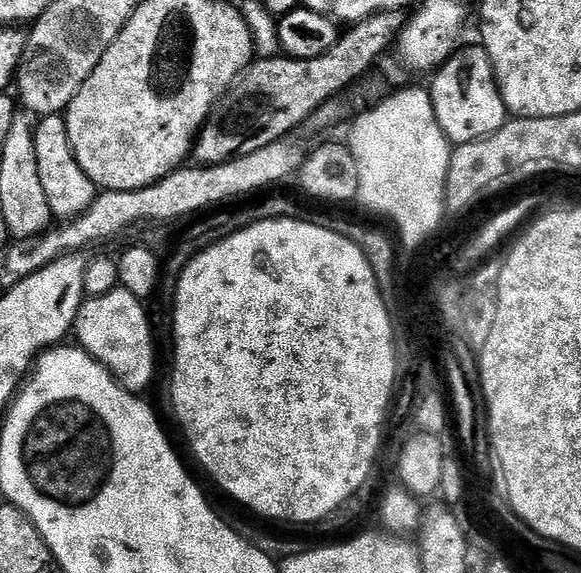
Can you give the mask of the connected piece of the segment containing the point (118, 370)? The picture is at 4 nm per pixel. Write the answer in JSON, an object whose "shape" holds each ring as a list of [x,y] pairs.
{"shape":[[[118,287],[101,297],[90,297],[85,300],[84,306],[78,311],[74,326],[74,337],[77,337],[79,348],[84,349],[99,363],[104,366],[116,379],[116,384],[121,385],[128,392],[137,395],[143,394],[143,389],[152,381],[156,373],[156,349],[152,346],[152,325],[148,322],[148,313],[144,310],[145,302],[134,296],[123,287]]]}

